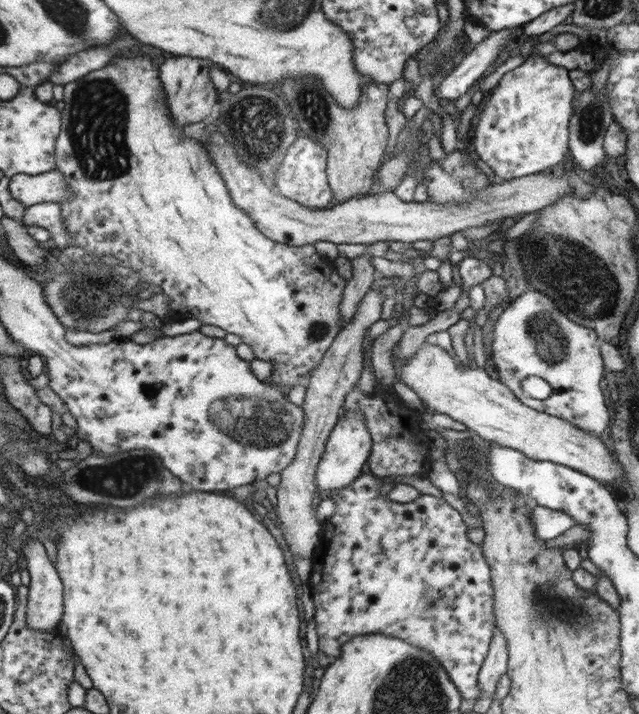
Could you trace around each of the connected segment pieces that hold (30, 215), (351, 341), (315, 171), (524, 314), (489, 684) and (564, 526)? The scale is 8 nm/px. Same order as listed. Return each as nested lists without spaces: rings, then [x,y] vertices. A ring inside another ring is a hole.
[[[41,202],[40,204],[33,204],[32,206],[26,207],[25,215],[20,219],[20,222],[26,228],[31,226],[46,228],[50,238],[52,238],[52,242],[57,246],[57,252],[71,247],[71,236],[65,229],[65,224],[63,223],[61,215],[61,206],[57,202]]]
[[[383,288],[369,289],[359,302],[354,318],[337,334],[329,346],[329,350],[324,353],[322,360],[309,372],[310,380],[302,405],[304,411],[303,429],[297,446],[297,455],[294,457],[294,461],[290,462],[290,466],[286,466],[286,469],[280,473],[281,482],[276,487],[278,506],[276,506],[275,512],[278,520],[282,523],[284,540],[293,557],[313,558],[319,548],[321,524],[318,523],[316,513],[312,508],[313,496],[317,490],[316,482],[314,482],[316,466],[324,454],[330,431],[342,413],[345,397],[355,387],[360,374],[362,374],[364,333],[374,322],[381,319],[382,302],[386,299],[380,293]]]
[[[300,135],[286,149],[284,159],[281,160],[275,174],[276,191],[311,209],[326,209],[331,206],[333,192],[326,172],[327,152],[324,145],[316,140],[310,140],[310,137]]]
[[[528,290],[516,297],[498,317],[491,344],[492,354],[502,381],[526,406],[567,420],[597,436],[607,435],[612,423],[610,406],[604,401],[605,393],[600,380],[605,375],[604,361],[600,352],[602,340],[586,326],[576,324],[562,314],[549,296]],[[539,376],[551,386],[546,400],[536,400],[524,394],[522,380]]]
[[[496,627],[487,657],[478,675],[480,697],[490,698],[494,696],[498,681],[503,674],[507,674],[508,659],[506,639]]]
[[[536,506],[531,510],[534,536],[542,541],[554,539],[576,525],[575,518],[559,510],[552,510],[544,506]]]

